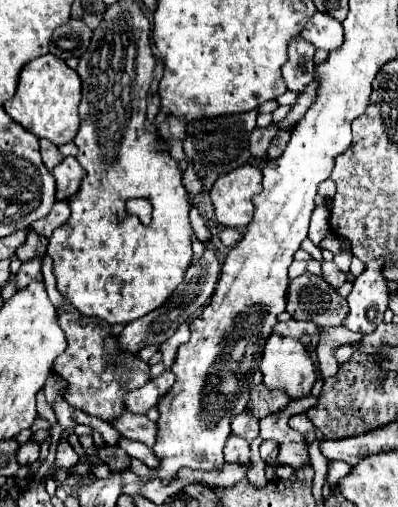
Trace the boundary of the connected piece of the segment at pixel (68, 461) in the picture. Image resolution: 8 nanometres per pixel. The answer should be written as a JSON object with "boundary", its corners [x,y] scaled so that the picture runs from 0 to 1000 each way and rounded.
{"boundary":[[[156,868],[151,876],[146,876],[146,892],[141,892],[141,923],[186,923],[191,915],[196,915],[196,895],[186,892],[186,884],[166,872],[166,868]]]}

